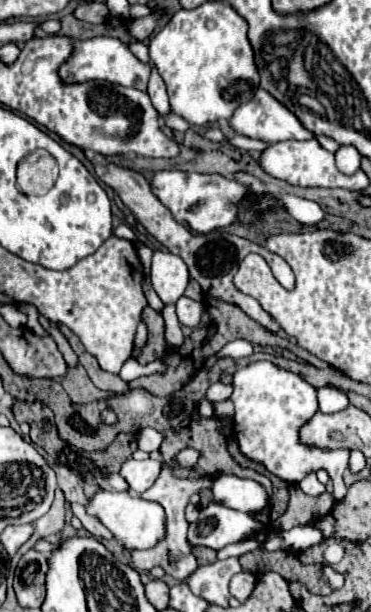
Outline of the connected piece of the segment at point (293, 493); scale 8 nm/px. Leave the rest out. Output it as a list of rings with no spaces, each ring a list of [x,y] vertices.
[[[290,485],[290,503],[286,513],[276,521],[276,527],[282,531],[290,531],[296,525],[308,525],[316,521],[322,511],[330,513],[334,507],[334,497],[330,493],[324,493],[320,497],[306,495],[298,485]]]

